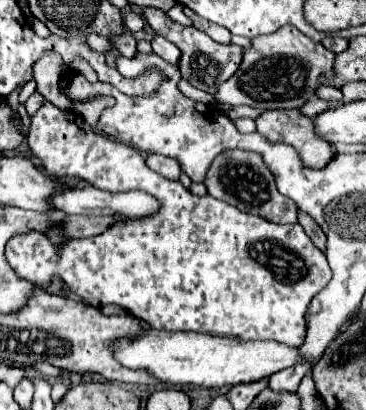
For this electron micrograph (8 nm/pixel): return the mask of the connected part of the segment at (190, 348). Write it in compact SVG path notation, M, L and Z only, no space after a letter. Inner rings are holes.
M147 330L139 340L119 344L119 362L127 368L145 368L155 378L169 386L197 384L205 388L221 388L257 382L277 374L295 364L303 364L299 348L291 348L287 344L279 344L275 340L239 340L239 338L221 338L211 334L195 334L195 332L167 332L167 330Z

